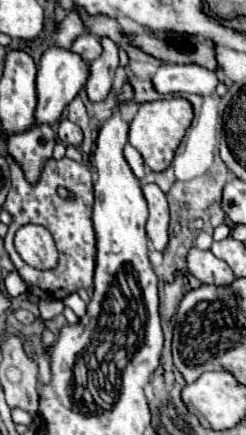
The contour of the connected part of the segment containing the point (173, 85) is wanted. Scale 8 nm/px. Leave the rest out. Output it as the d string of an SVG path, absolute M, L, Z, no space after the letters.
M164 64L152 78L154 90L160 94L200 94L208 96L214 92L218 78L212 70L198 64Z

